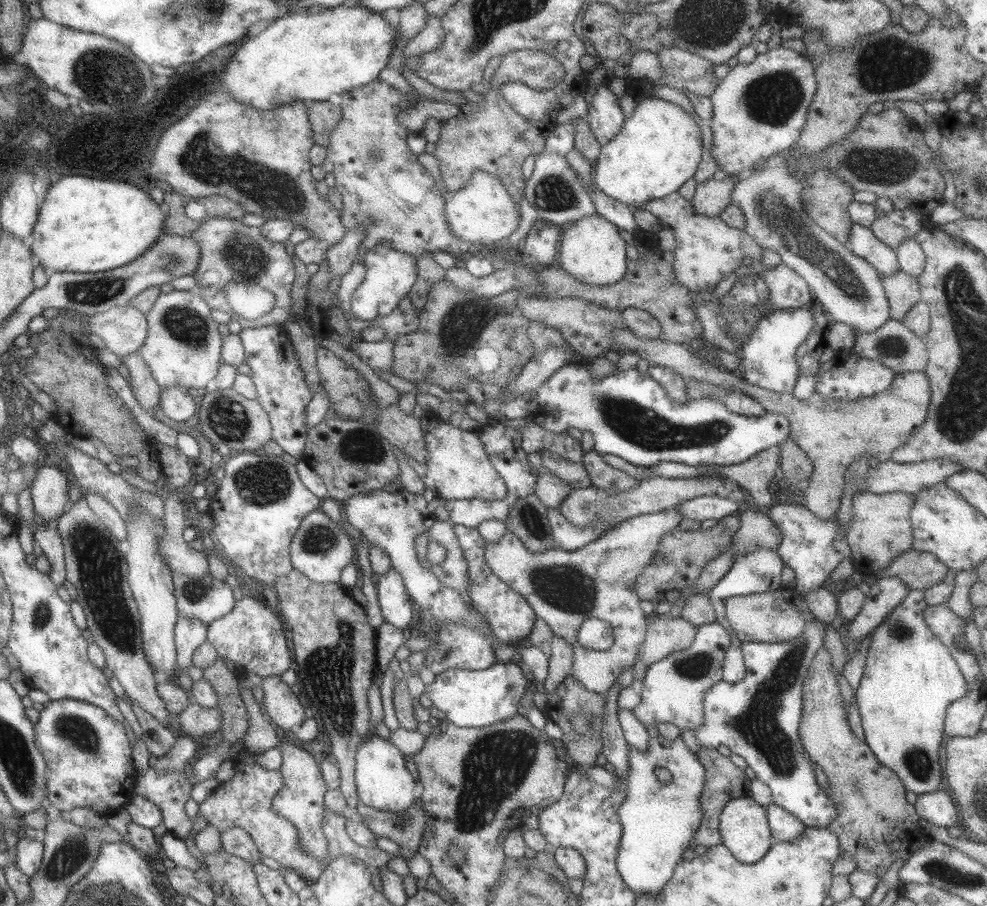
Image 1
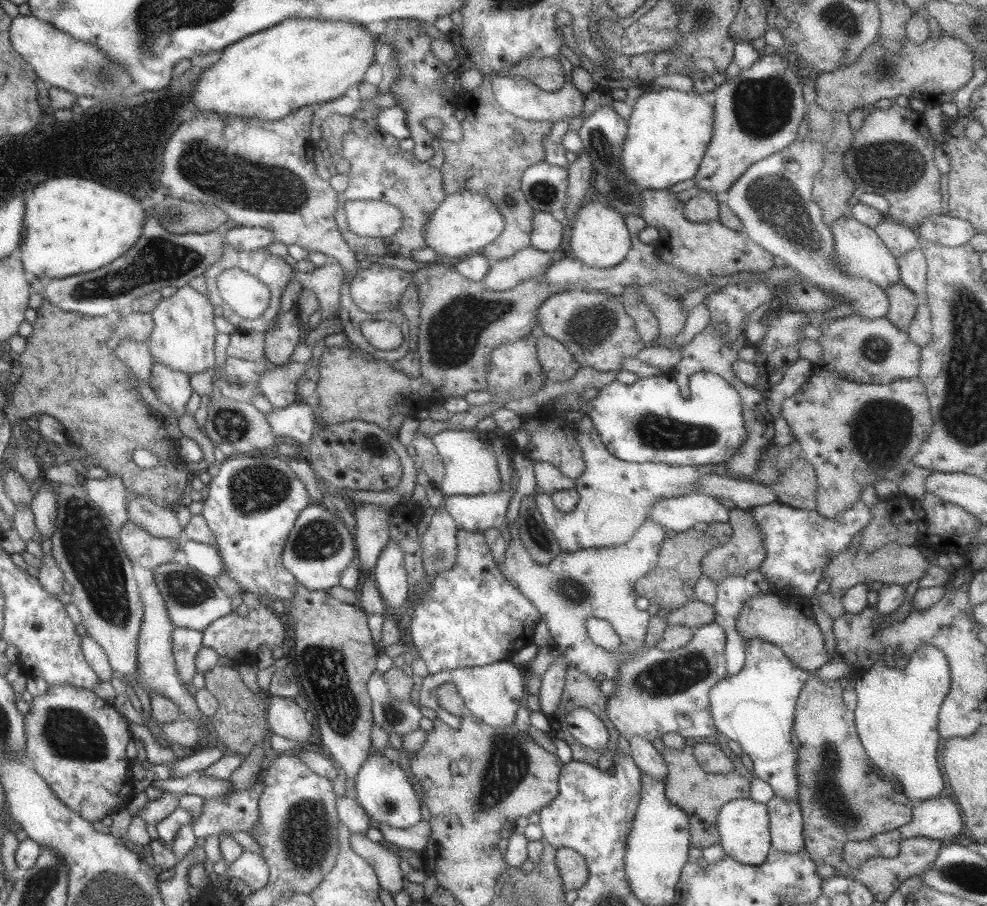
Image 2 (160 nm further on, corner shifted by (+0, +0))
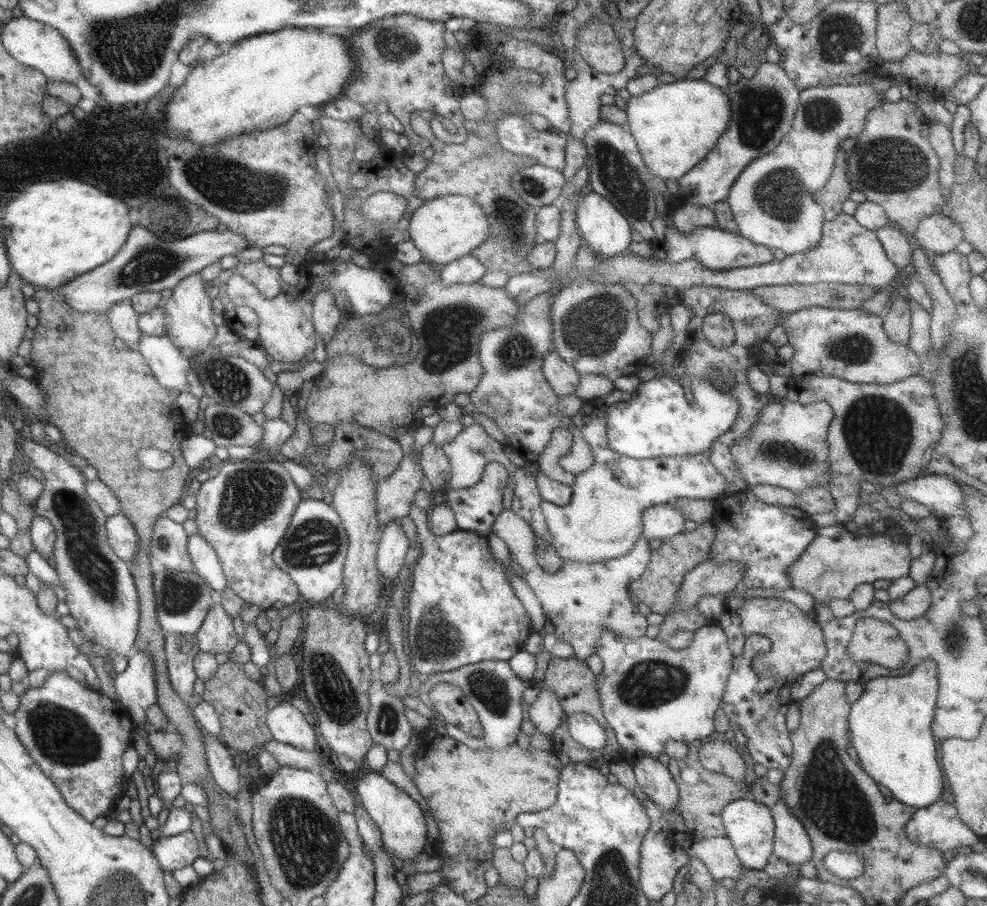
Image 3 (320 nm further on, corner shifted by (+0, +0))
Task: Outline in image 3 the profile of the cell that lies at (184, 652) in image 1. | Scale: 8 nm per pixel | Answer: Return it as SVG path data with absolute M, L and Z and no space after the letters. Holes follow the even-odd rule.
M169 634L164 637L168 679L180 698L194 694L194 682L198 678L193 668L193 661L199 651L193 634Z

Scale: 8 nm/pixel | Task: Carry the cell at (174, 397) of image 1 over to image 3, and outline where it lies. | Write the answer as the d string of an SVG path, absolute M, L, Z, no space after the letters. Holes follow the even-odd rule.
M142 334L136 351L146 361L152 376L162 387L187 390L192 375L188 358L171 344L169 338Z

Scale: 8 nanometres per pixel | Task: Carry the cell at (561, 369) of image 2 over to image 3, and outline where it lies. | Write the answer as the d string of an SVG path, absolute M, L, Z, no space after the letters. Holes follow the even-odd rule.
M555 350L543 357L542 374L557 396L571 396L579 386L580 375L561 360Z

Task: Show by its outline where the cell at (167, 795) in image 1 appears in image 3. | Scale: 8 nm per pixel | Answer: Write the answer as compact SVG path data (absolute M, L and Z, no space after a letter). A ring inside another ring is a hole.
M189 832L169 838L155 837L152 852L159 866L165 872L172 873L174 870L189 866L198 858L197 840Z

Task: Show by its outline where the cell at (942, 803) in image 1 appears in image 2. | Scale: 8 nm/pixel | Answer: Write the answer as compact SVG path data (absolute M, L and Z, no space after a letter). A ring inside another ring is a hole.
M950 796L933 797L915 802L912 808L911 822L903 826L903 830L891 832L903 841L907 838L924 837L930 840L958 837L961 826L961 812L958 805Z

